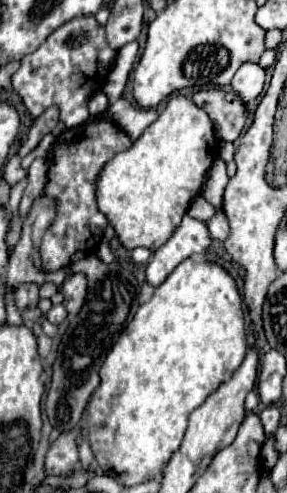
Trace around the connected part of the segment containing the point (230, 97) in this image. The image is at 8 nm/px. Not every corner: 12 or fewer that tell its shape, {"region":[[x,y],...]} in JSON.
{"region":[[203,89],[193,101],[207,111],[215,137],[235,141],[247,103],[235,91]]}

